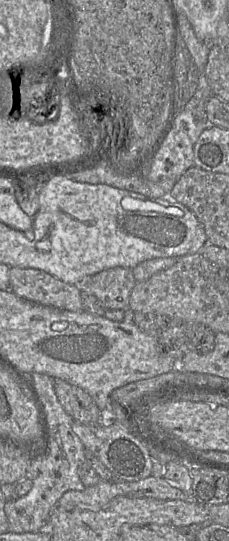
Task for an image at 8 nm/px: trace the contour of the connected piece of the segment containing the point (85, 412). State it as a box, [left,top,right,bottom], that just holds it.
[53,379,102,424]

